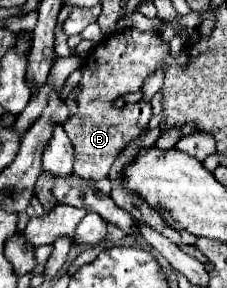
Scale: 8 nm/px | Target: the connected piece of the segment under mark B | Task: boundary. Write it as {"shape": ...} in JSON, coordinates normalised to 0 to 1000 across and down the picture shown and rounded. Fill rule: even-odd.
{"shape":[[[537,101],[476,122],[379,205],[361,247],[361,316],[335,337],[339,392],[278,434],[326,517],[326,608],[432,628],[476,615],[485,580],[537,517],[643,462],[643,365],[555,365],[537,378],[502,372],[502,351],[546,323],[626,309],[643,260],[678,253],[705,205],[749,191],[749,156],[696,115],[634,115],[608,101]]]}

